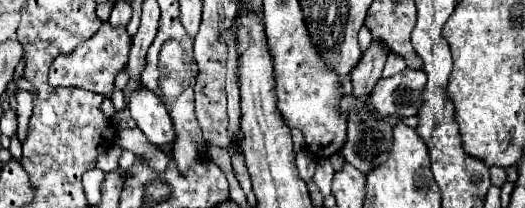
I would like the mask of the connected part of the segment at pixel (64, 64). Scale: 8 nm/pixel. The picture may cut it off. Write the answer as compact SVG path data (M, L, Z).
M103 23L96 35L80 43L70 55L60 55L50 67L50 85L54 87L82 87L110 97L114 91L114 77L124 69L132 43L126 27L110 27Z

